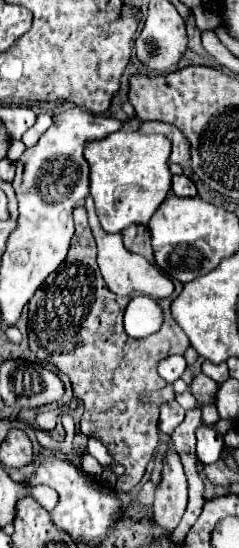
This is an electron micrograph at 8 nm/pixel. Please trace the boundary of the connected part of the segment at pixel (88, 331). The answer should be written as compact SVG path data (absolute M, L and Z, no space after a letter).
M78 206L74 208L74 222L76 222L76 232L72 238L70 252L64 260L64 264L52 274L54 278L46 278L42 288L34 294L34 298L28 302L30 308L30 318L28 318L28 336L30 336L30 350L38 356L38 360L46 360L54 364L60 372L64 372L74 388L74 394L84 402L84 416L80 420L80 430L86 436L98 436L102 444L108 448L108 454L120 462L126 472L122 478L116 480L116 490L118 492L130 492L140 478L144 476L146 464L150 462L156 446L158 446L158 406L156 404L142 404L140 394L142 392L152 392L158 388L164 388L166 382L158 376L156 366L160 360L164 360L170 354L184 354L190 342L186 340L186 334L178 326L178 322L170 314L170 304L172 300L182 292L182 282L176 282L174 294L170 294L166 300L162 300L164 308L164 324L156 334L150 334L146 338L130 338L124 332L122 318L124 310L130 302L130 296L116 296L108 290L104 284L104 278L98 270L96 264L96 244L94 236L88 226L88 216L86 208Z

